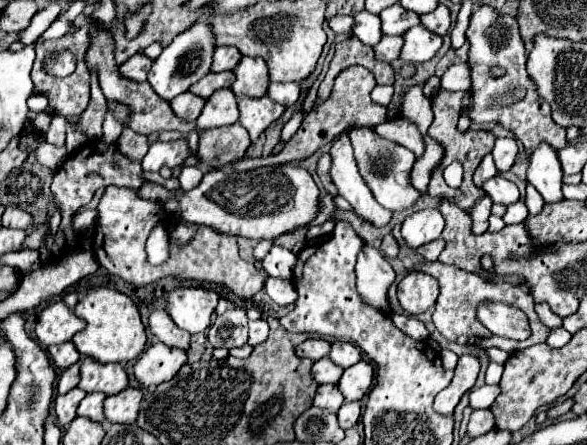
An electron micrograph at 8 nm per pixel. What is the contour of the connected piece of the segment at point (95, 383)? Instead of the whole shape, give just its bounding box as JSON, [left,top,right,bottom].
[80,358,128,394]

